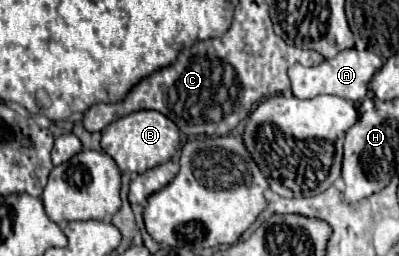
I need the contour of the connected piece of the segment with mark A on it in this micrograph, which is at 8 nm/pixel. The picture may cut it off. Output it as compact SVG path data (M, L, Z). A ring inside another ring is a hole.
M367 42L367 47L362 51L358 51L354 45L352 48L344 50L344 52L338 52L334 58L324 60L324 62L318 64L318 66L306 68L306 66L302 66L302 64L294 64L294 66L288 70L288 76L290 76L290 82L292 82L292 92L294 92L294 96L296 96L296 98L302 98L302 100L308 100L308 98L316 98L316 96L320 96L320 94L332 94L332 96L340 96L340 98L350 100L350 102L362 100L362 98L366 96L366 92L368 92L370 78L372 78L374 72L378 72L380 66L382 66L382 60L380 60L376 54L368 54L366 58L360 58L360 54L358 54L371 53L370 51Z

